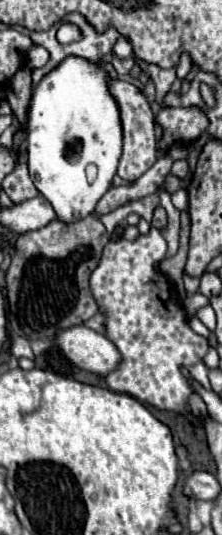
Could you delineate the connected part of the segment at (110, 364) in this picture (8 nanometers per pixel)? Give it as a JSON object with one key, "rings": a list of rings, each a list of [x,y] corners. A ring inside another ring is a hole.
{"rings":[[[86,325],[60,331],[56,343],[74,365],[100,377],[106,377],[122,363],[118,347],[106,335],[96,333]]]}

